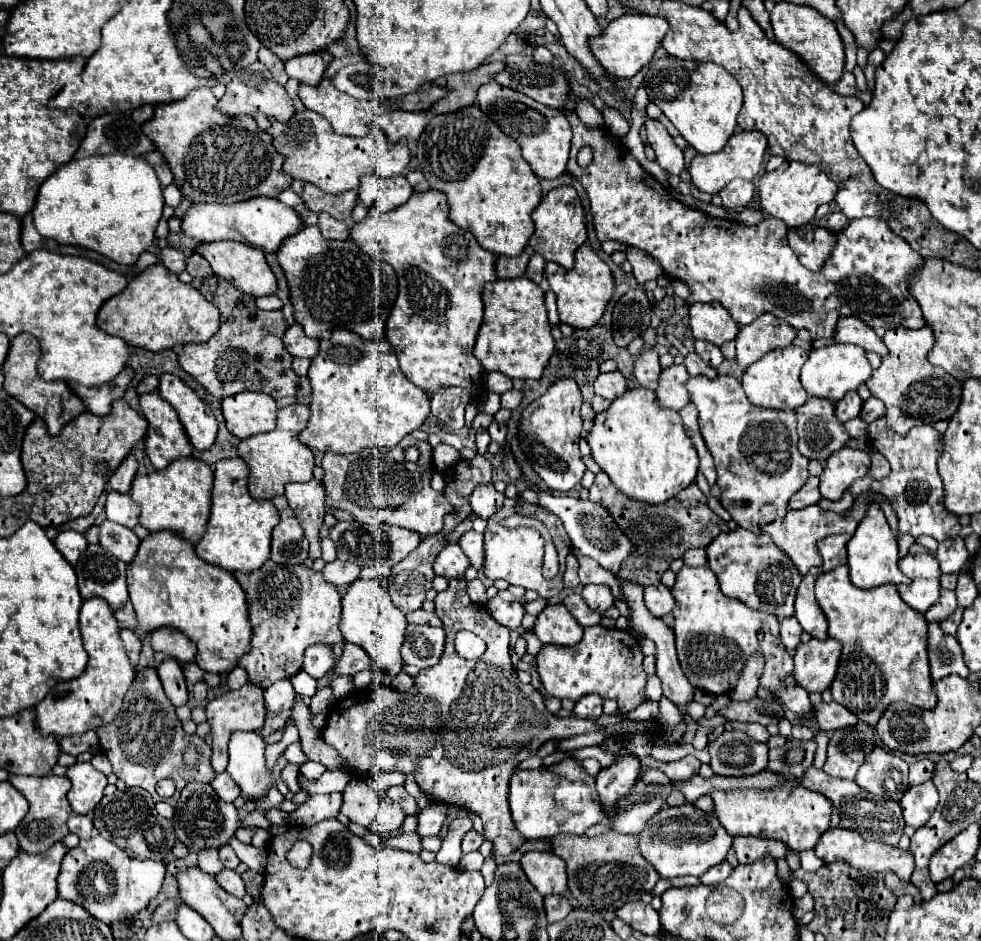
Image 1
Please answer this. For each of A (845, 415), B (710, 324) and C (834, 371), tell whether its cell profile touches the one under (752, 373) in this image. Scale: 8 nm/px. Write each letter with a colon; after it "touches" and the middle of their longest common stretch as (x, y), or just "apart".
A: apart
B: apart
C: touches (800, 374)

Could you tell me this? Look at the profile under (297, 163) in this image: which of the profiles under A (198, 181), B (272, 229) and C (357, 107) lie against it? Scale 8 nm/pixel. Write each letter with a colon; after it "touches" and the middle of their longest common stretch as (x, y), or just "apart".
A: touches (280, 153)
B: apart
C: touches (334, 130)

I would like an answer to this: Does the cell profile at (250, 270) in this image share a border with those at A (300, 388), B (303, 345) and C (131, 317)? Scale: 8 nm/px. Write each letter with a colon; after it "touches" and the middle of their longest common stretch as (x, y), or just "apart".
A: touches (234, 286)
B: apart
C: apart

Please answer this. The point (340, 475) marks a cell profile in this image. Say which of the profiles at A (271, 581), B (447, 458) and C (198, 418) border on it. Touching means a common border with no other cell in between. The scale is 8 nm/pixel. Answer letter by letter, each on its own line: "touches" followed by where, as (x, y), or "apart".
A: apart
B: touches (431, 459)
C: apart

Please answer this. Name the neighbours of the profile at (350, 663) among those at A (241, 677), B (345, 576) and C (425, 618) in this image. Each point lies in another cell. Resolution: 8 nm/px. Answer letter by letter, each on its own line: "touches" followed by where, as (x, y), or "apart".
A: apart
B: apart
C: apart

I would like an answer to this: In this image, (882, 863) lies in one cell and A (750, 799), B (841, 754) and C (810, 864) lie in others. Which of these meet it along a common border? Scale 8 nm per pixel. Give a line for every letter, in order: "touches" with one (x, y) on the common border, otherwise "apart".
A: touches (819, 837)
B: apart
C: touches (817, 856)

